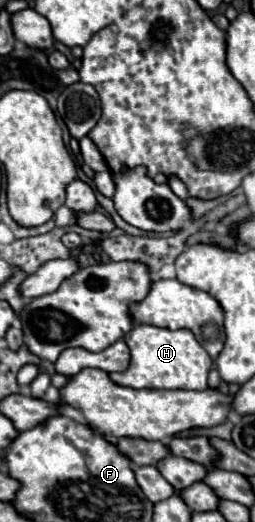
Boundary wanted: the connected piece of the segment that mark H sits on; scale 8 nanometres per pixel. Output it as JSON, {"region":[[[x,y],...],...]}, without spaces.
{"region":[[[137,323],[123,341],[131,349],[131,365],[123,373],[111,373],[109,377],[117,385],[133,389],[207,389],[207,375],[213,367],[209,353],[197,343],[195,335],[187,329],[161,329],[145,323]]]}

